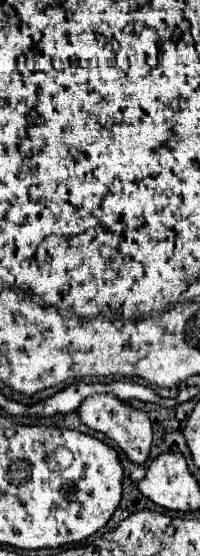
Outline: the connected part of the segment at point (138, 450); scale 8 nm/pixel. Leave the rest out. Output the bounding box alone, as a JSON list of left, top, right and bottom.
[77,393,153,463]

